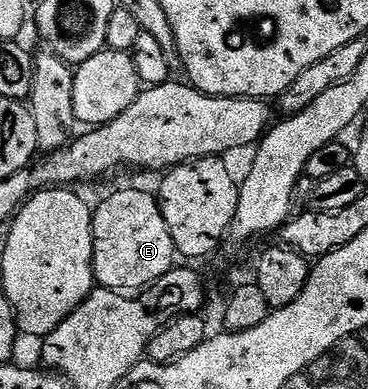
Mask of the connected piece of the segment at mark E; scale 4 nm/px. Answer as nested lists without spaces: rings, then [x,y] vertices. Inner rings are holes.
[[[118,190],[115,194],[108,195],[99,206],[95,205],[92,213],[94,215],[94,281],[101,289],[117,290],[119,292],[141,292],[156,280],[163,278],[169,270],[175,269],[176,251],[172,244],[172,236],[168,232],[168,224],[164,224],[164,216],[158,207],[158,199],[153,193],[145,194],[142,190]]]

